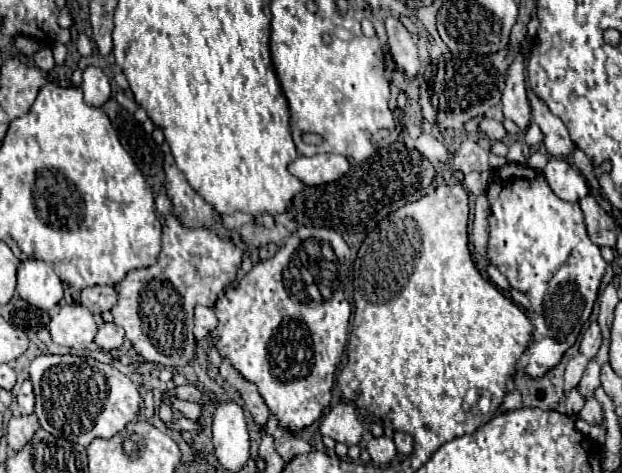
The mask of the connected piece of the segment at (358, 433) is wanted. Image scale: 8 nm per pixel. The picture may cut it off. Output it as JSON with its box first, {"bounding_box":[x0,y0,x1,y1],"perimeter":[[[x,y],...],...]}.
{"bounding_box":[320,404,362,446],"perimeter":[[[352,404],[334,406],[320,422],[322,436],[330,436],[336,442],[344,442],[346,446],[354,446],[362,440],[362,424],[356,418],[356,410]]]}

